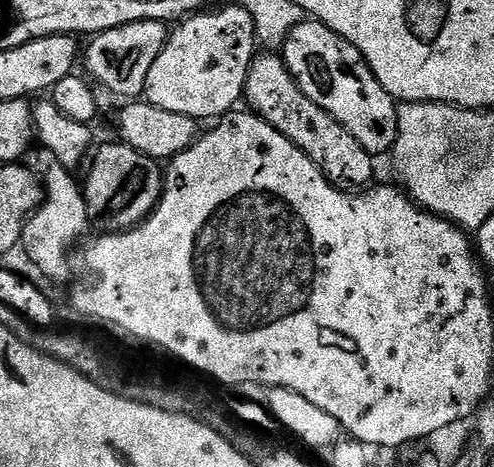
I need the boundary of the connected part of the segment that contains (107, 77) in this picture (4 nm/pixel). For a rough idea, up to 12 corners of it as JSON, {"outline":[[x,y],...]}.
{"outline":[[167,24],[124,25],[93,36],[89,78],[137,100],[160,57]]}

